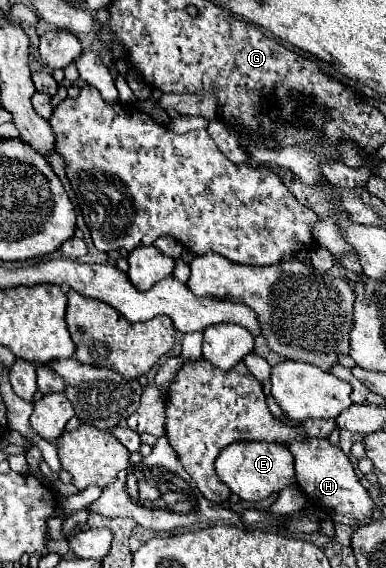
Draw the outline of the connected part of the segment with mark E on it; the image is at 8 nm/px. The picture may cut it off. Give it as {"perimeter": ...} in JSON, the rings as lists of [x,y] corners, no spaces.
{"perimeter":[[[240,441],[226,445],[216,459],[218,477],[244,501],[260,501],[284,487],[296,485],[294,479],[294,455],[288,447],[280,443],[260,443],[260,441]]]}

